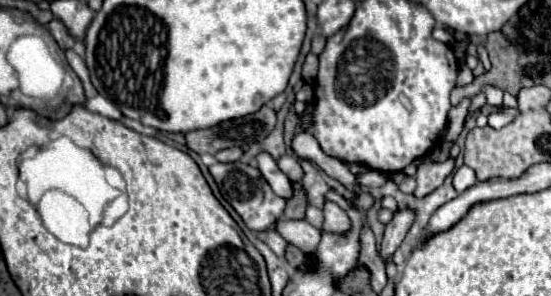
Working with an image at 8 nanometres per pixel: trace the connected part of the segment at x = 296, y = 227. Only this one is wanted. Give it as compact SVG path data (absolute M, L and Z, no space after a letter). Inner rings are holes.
M280 218L274 224L274 230L290 244L298 246L304 252L314 252L320 242L320 230L308 224L306 220L286 220Z

